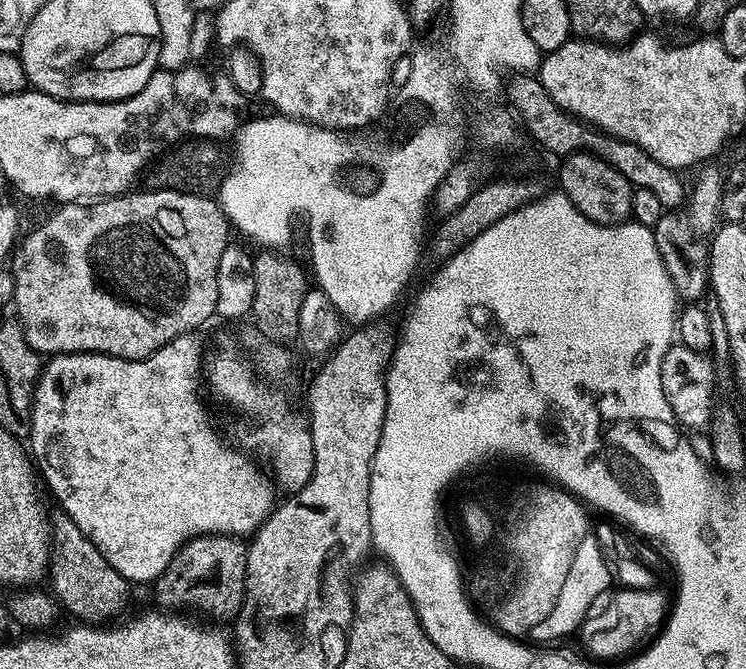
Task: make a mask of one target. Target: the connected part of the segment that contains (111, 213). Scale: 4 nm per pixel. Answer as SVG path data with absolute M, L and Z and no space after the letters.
M168 189L136 191L100 198L95 202L65 203L57 207L60 209L49 220L42 221L25 240L23 237L18 247L11 253L10 271L14 278L14 309L16 308L17 314L20 315L18 320L24 329L26 342L35 352L41 354L101 352L123 360L144 360L174 338L189 335L193 331L191 328L200 328L208 319L216 316L218 261L222 258L222 250L226 250L230 243L228 237L230 225L223 208L215 199L208 196L195 196Z

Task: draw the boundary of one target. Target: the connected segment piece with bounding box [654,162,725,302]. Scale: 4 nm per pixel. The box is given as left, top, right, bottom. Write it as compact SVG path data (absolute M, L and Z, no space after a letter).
M708 162L699 169L701 172L697 174L696 181L690 184L687 189L683 203L679 207L665 211L664 217L657 222L654 229L658 254L662 254L662 262L674 282L677 297L684 302L703 301L704 292L706 296L710 288L708 282L708 255L712 245L712 235L715 234L716 229L722 223L721 208L723 206L722 194L725 179L725 173L721 170L719 172L714 165L715 163Z

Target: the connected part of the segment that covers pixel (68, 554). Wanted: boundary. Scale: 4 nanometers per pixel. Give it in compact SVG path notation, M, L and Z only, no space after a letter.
M63 509L49 513L49 571L51 591L60 606L82 622L104 622L124 604L128 596L129 581L104 558L101 552L78 528Z

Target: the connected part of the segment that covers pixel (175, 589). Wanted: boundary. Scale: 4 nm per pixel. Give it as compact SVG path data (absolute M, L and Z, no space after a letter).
M194 536L174 554L170 566L154 582L156 596L168 610L197 608L210 616L235 617L244 605L248 544L234 536Z

